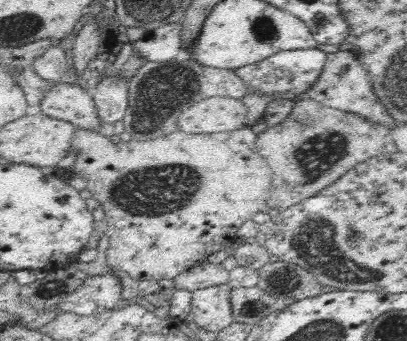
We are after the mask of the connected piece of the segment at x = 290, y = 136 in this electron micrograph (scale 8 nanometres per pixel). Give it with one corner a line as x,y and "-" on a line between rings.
308,97
295,102
285,120
267,132
250,137
254,149
273,170
271,198
267,204
275,210
287,210
289,206
315,196
357,164
385,152
391,129
379,121
324,105

